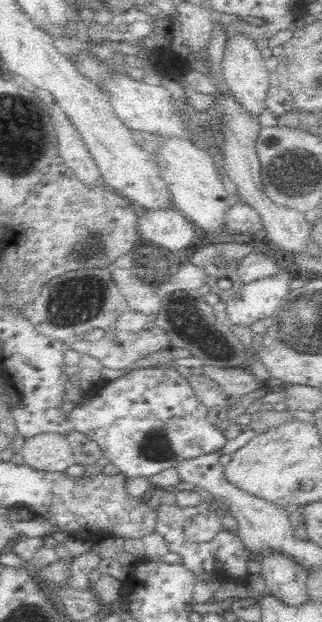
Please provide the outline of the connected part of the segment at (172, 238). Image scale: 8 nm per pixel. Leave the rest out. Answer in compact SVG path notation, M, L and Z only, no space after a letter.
M162 208L162 210L147 211L147 213L142 217L138 218L137 227L139 236L164 250L170 250L170 252L178 252L186 246L190 246L190 242L194 240L192 236L198 234L198 229L190 220L188 220L180 212L172 210L172 208Z

